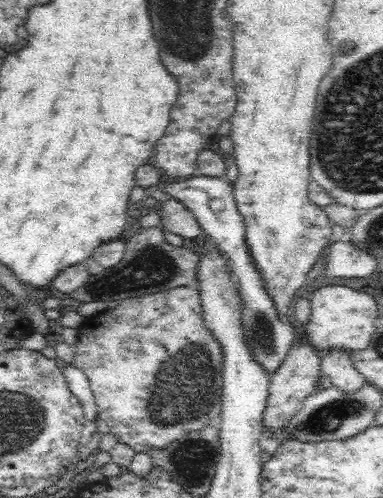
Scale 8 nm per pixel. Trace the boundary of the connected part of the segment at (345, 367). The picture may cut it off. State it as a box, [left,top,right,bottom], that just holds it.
[320,350,367,393]

